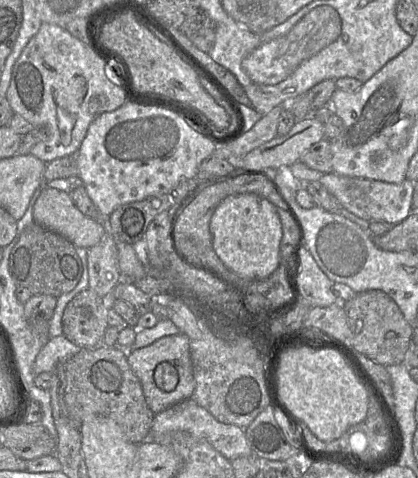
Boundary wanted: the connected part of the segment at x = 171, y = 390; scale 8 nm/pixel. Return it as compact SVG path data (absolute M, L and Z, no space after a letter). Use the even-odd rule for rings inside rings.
M183 333L162 337L152 344L139 349L122 348L126 350L127 362L140 381L147 406L154 413L159 412L190 399L195 389L193 365L190 356L190 339Z

